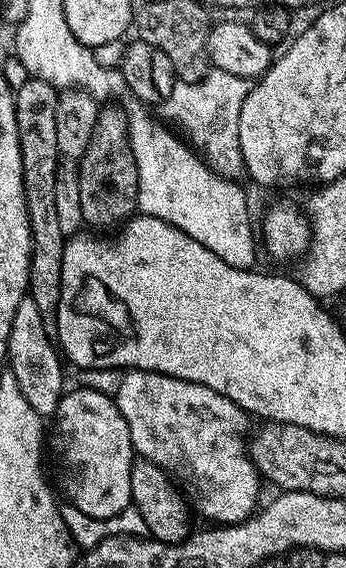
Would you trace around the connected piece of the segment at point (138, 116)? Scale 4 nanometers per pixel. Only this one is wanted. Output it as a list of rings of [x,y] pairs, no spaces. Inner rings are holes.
[[[212,68],[201,82],[177,82],[173,86],[173,92],[162,105],[163,116],[187,135],[188,142],[203,155],[204,161],[193,149],[186,148],[161,121],[154,120],[142,100],[131,98],[125,104],[127,133],[137,162],[138,211],[177,226],[177,230],[213,250],[221,262],[229,262],[234,268],[249,269],[256,267],[257,232],[251,229],[247,196],[241,185],[223,176],[242,177],[245,172],[238,122],[242,103],[252,85],[248,77],[225,74],[225,70]],[[206,163],[216,173],[210,172]]]

